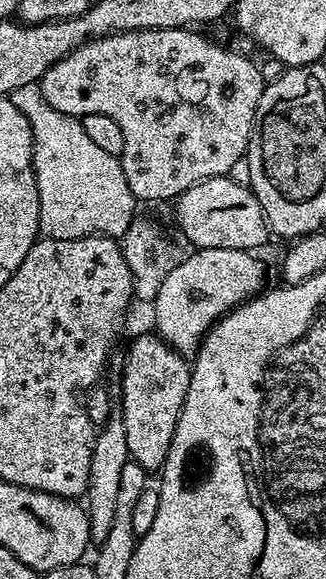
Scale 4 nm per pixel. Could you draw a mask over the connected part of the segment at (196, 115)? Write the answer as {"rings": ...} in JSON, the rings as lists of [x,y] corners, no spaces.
{"rings":[[[193,28],[184,29],[137,29],[136,31],[124,31],[123,33],[110,33],[106,37],[97,37],[72,51],[64,59],[60,59],[42,76],[40,88],[44,99],[56,111],[68,113],[71,117],[84,118],[88,115],[108,115],[108,119],[120,123],[120,131],[124,131],[124,151],[121,155],[122,170],[126,176],[128,187],[132,191],[135,202],[142,201],[167,201],[173,202],[188,187],[200,183],[204,179],[224,177],[231,172],[234,164],[241,162],[246,155],[246,148],[250,142],[250,132],[254,126],[256,107],[262,98],[264,78],[259,62],[249,61],[242,53],[229,53],[220,45],[201,37],[201,32]]]}

